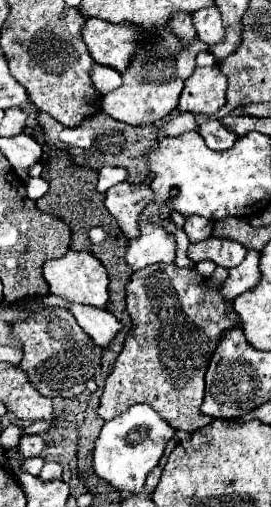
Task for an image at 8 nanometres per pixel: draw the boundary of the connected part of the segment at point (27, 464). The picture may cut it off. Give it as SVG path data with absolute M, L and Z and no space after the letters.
M32 457L32 459L24 459L22 461L22 469L28 471L30 475L38 475L40 469L42 469L42 465L44 465L42 457Z

